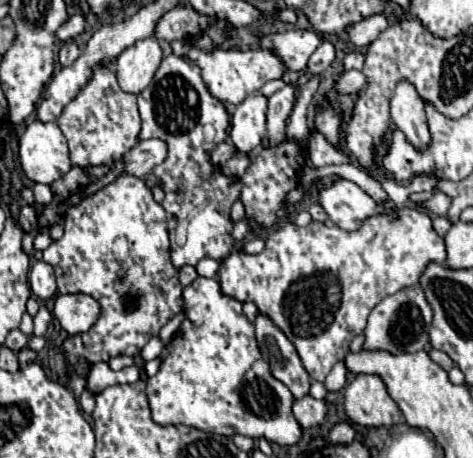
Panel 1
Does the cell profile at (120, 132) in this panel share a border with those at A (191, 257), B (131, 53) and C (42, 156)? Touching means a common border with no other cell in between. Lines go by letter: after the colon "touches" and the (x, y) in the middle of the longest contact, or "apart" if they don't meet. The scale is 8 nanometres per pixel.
A: touches (139, 116)
B: touches (119, 84)
C: touches (66, 142)

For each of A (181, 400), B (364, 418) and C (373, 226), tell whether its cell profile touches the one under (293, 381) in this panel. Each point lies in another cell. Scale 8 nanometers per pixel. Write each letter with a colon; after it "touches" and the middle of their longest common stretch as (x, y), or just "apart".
A: touches (269, 364)
B: apart
C: touches (290, 341)

